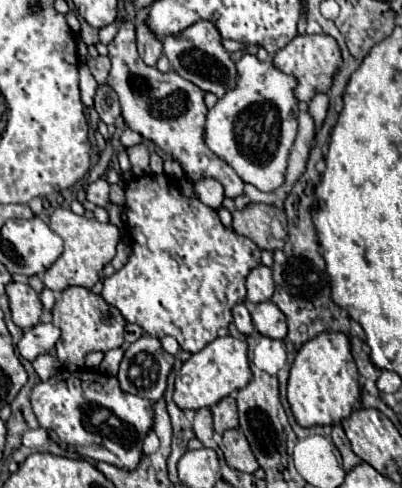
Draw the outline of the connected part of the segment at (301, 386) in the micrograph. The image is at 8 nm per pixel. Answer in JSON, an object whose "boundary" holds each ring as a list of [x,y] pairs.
{"boundary":[[[326,331],[306,341],[296,353],[288,379],[288,403],[302,427],[334,425],[348,417],[360,397],[358,367],[350,353],[350,341],[342,333]]]}

